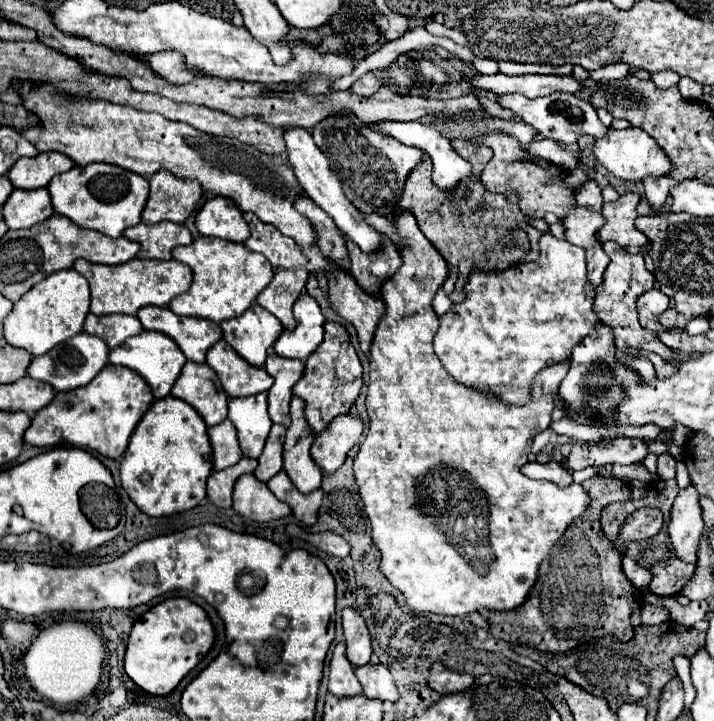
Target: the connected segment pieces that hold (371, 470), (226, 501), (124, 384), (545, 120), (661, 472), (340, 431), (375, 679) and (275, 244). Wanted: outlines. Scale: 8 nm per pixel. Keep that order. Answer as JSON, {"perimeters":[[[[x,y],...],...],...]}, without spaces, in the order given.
{"perimeters":[[[[402,210],[400,216],[390,214],[388,218],[400,234],[402,266],[380,286],[386,312],[378,322],[370,346],[370,384],[366,396],[370,428],[354,458],[356,486],[372,524],[372,540],[382,554],[380,570],[392,586],[406,596],[414,612],[466,616],[480,608],[512,610],[526,600],[548,550],[560,540],[566,526],[584,514],[590,500],[576,482],[584,482],[596,474],[616,476],[628,482],[650,482],[652,474],[642,462],[632,466],[590,466],[572,472],[574,484],[568,488],[524,476],[520,468],[528,462],[534,436],[552,422],[552,396],[568,374],[570,362],[540,370],[530,386],[530,402],[524,406],[484,398],[484,394],[460,386],[444,366],[440,366],[440,358],[436,358],[432,350],[432,338],[438,330],[438,316],[432,308],[432,300],[448,276],[448,262],[420,232],[412,212]]],[[[242,458],[236,466],[230,466],[228,470],[212,472],[208,478],[208,498],[220,506],[220,508],[232,508],[232,490],[236,480],[242,474],[254,472],[258,462],[254,458]]],[[[108,364],[84,388],[58,392],[56,398],[34,416],[32,424],[24,434],[24,440],[26,444],[38,448],[62,446],[62,444],[78,446],[116,460],[124,454],[136,424],[152,404],[154,404],[152,390],[144,382],[144,378],[140,378],[140,374],[128,368]]],[[[556,92],[544,98],[526,98],[522,94],[506,94],[500,96],[500,106],[510,108],[514,114],[522,116],[530,126],[534,126],[544,138],[552,138],[564,144],[576,142],[582,136],[592,136],[592,138],[602,138],[604,134],[608,134],[610,126],[604,126],[596,114],[596,108],[590,102],[580,100],[574,94],[564,94],[564,92]]],[[[664,452],[658,456],[658,476],[668,480],[676,474],[676,458],[670,452]]],[[[344,414],[344,418],[336,418],[332,422],[332,430],[328,434],[318,434],[312,444],[312,460],[320,466],[322,472],[334,474],[344,462],[352,446],[362,436],[362,420],[352,414]]],[[[364,664],[364,666],[358,666],[354,672],[368,698],[378,698],[388,702],[398,700],[398,690],[394,686],[392,674],[384,664]]],[[[250,212],[244,214],[244,216],[246,216],[246,222],[250,224],[250,238],[244,242],[244,246],[246,246],[248,250],[252,250],[252,252],[264,254],[264,256],[270,260],[272,270],[274,270],[272,282],[258,294],[256,302],[258,302],[262,308],[266,308],[268,312],[272,312],[272,314],[280,320],[280,324],[282,324],[286,330],[294,330],[294,328],[296,328],[296,320],[294,320],[294,316],[292,316],[292,306],[294,306],[294,302],[300,298],[302,288],[304,288],[304,284],[306,284],[306,278],[308,278],[308,270],[306,270],[308,258],[300,252],[300,246],[298,246],[292,238],[284,236],[276,226],[258,220],[258,218],[256,218],[254,214],[250,214]]]]}

